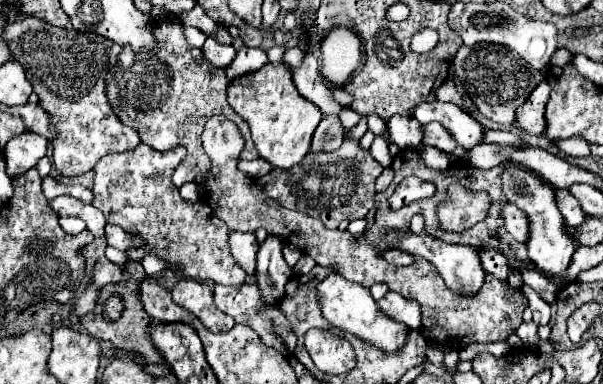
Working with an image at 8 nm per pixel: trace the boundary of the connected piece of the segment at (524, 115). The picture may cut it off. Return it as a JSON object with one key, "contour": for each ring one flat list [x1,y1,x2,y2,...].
{"contour":[[541,82,527,102,517,108,517,128,525,130,527,134,543,134,545,132,545,104,549,100,549,84]]}

